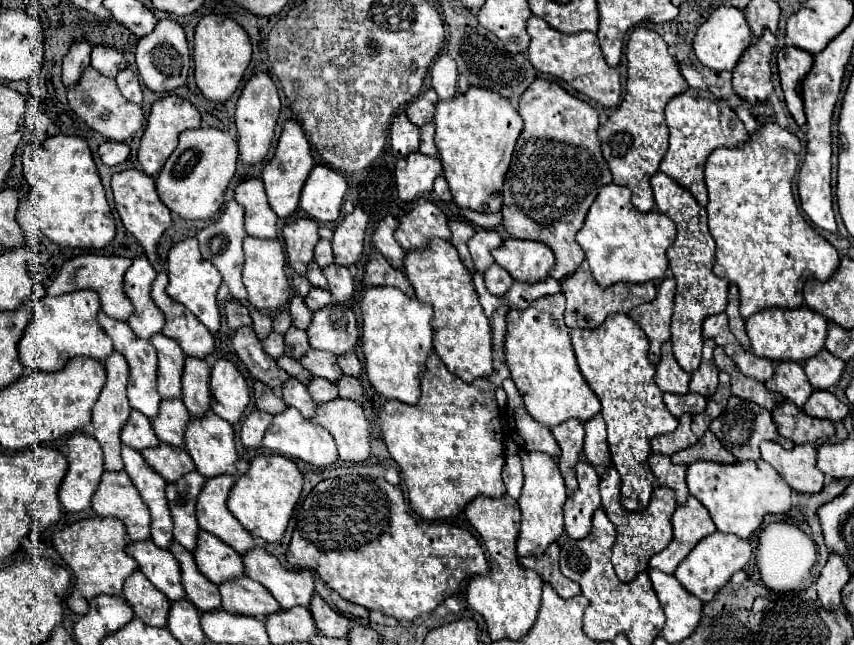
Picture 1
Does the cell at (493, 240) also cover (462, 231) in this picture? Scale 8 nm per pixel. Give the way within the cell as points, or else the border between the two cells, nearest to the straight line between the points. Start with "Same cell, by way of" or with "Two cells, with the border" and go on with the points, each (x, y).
Two cells, with the border (475, 270), (475, 263), (473, 262), (467, 244), (469, 243), (469, 240), (471, 240), (471, 238), (473, 238), (473, 236), (476, 234), (477, 228)

